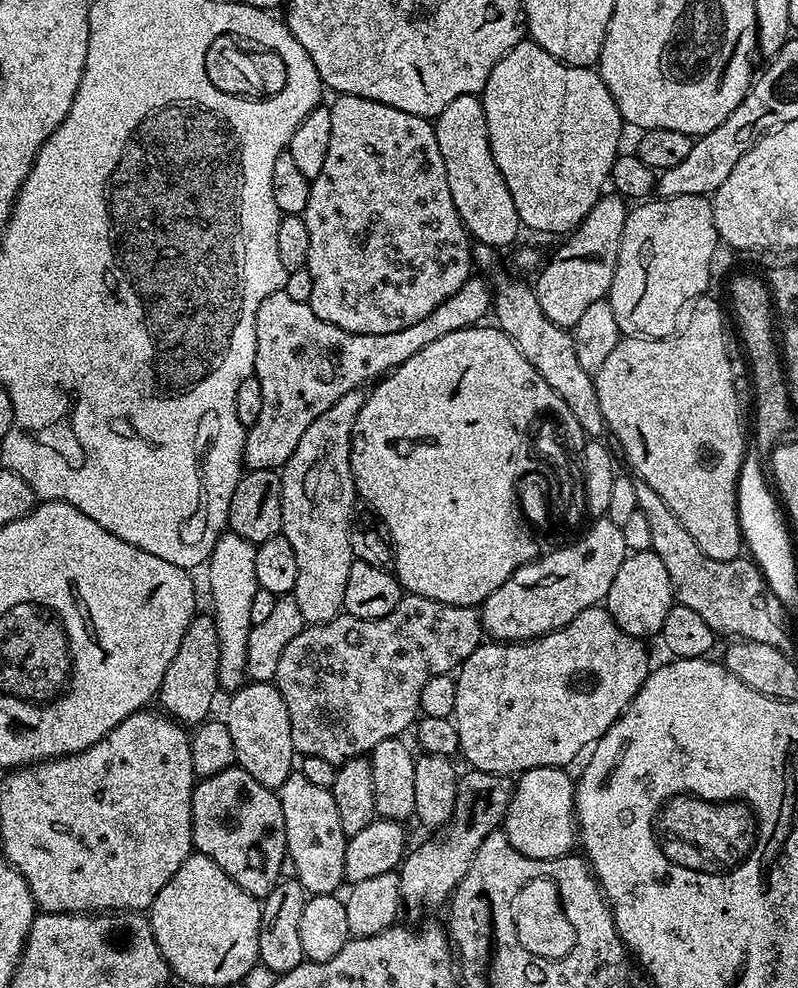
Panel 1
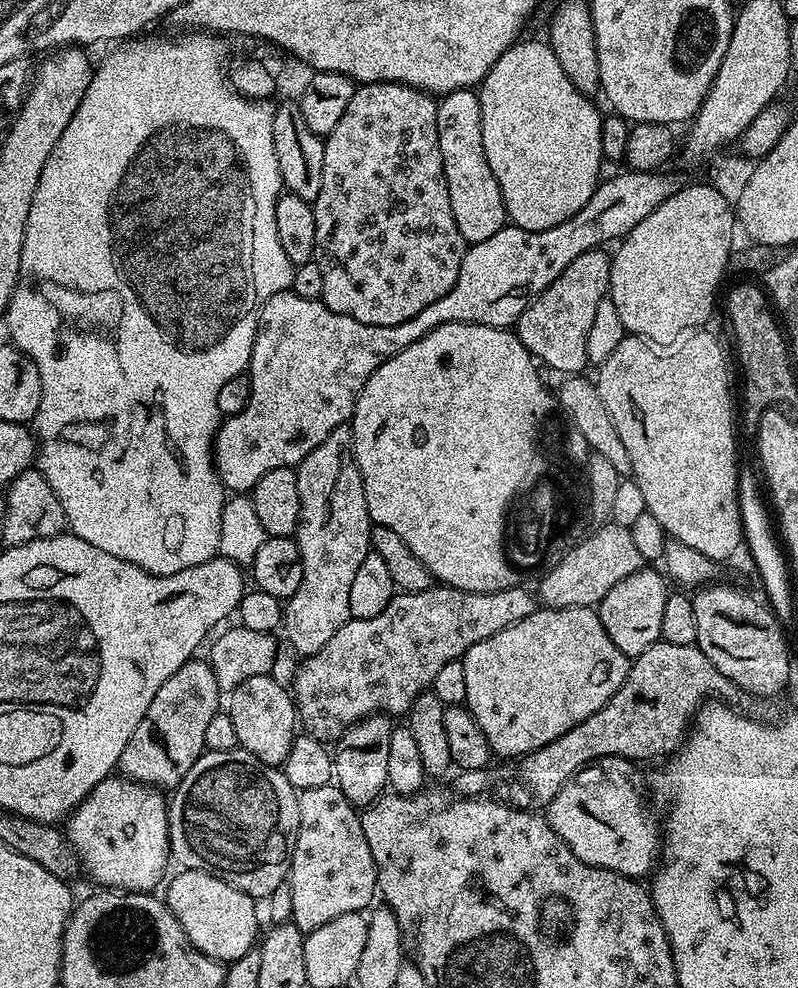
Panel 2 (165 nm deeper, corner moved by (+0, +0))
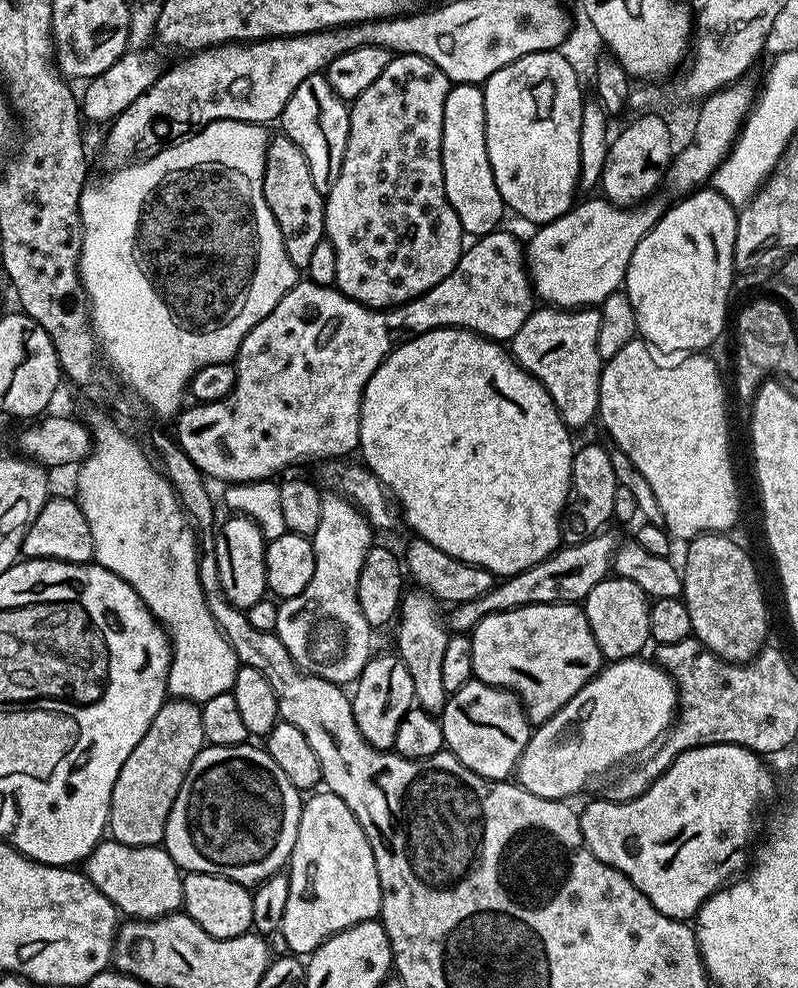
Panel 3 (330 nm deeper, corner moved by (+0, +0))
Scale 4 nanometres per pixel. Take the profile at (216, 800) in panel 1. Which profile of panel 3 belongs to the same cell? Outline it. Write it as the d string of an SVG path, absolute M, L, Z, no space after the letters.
M245 742L234 746L218 746L208 744L200 751L198 758L190 766L186 778L182 782L182 790L178 790L178 798L174 798L174 806L170 810L170 818L166 822L166 834L162 847L174 858L174 862L185 873L201 872L202 874L214 874L222 878L230 878L239 884L255 886L261 884L266 878L277 875L287 865L294 850L294 842L298 838L298 822L300 821L300 810L302 807L302 793L282 774L282 769L276 765L274 758L263 747L255 748L255 743Z

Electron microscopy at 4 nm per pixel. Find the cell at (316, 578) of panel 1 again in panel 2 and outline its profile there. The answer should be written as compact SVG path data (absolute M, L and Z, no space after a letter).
M343 424L332 430L326 438L326 442L322 442L322 446L314 446L314 450L310 450L310 454L306 454L304 461L296 465L294 471L298 478L298 498L300 499L300 521L296 527L294 539L302 554L302 582L296 593L289 596L283 605L282 633L284 632L285 638L292 643L293 650L298 654L297 657L303 658L322 650L322 646L326 646L326 642L330 642L330 638L334 638L334 634L338 634L338 630L350 618L350 585L354 583L354 574L358 570L358 566L362 566L362 558L366 558L371 549L373 522L366 506L366 494L362 486L360 471L356 465L356 459L352 456L352 429L348 424Z

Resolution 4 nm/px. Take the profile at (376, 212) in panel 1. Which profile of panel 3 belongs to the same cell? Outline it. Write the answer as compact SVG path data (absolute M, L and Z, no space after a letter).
M412 53L393 55L392 61L362 90L362 94L351 101L348 117L350 118L350 134L346 138L346 154L342 158L342 170L338 174L338 182L334 182L332 189L325 195L324 209L326 210L326 226L324 234L334 246L334 255L338 274L336 275L335 288L346 298L350 298L359 304L365 304L368 308L387 310L398 308L401 304L408 304L414 298L426 294L446 274L458 266L460 256L466 247L466 233L458 222L458 214L454 214L454 206L446 198L446 186L442 178L442 122L444 121L444 107L446 106L446 94L450 83L446 74L424 57L415 56Z

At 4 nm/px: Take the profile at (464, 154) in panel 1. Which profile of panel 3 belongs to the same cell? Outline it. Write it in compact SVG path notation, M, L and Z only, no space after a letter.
M452 84L448 89L442 122L442 178L446 198L469 237L479 238L501 227L506 205L490 170L490 154L486 154L486 102L481 85Z

